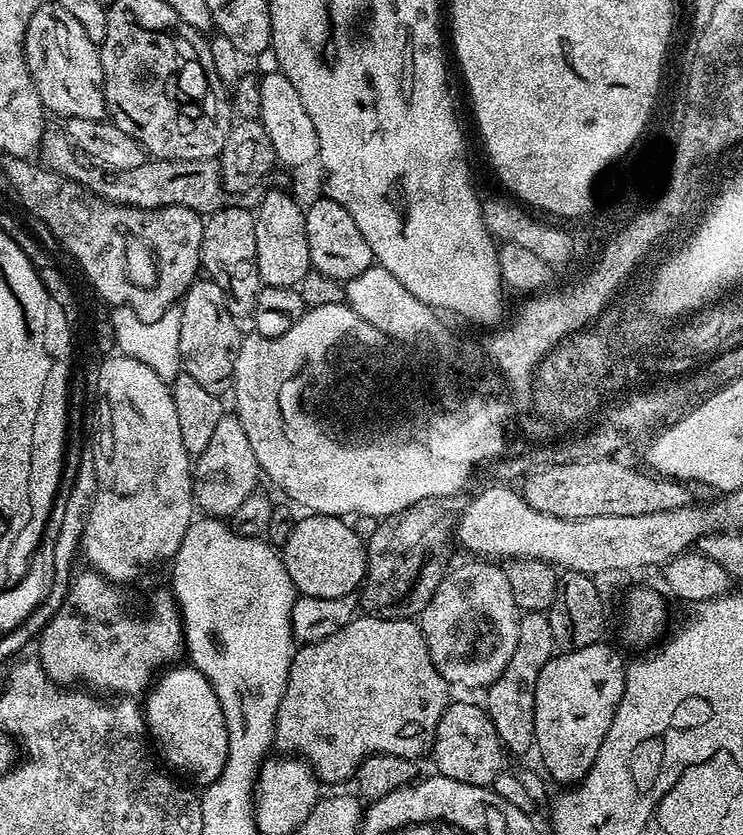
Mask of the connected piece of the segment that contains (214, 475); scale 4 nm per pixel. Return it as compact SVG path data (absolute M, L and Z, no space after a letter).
M226 414L214 429L206 450L195 457L193 478L197 482L194 504L201 513L217 518L232 518L248 495L257 491L256 479L261 479L260 463L254 458L250 438L242 430L242 422L234 414Z

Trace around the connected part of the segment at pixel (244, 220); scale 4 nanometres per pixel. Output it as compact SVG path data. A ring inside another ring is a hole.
M227 206L204 220L200 267L206 273L207 279L222 286L232 316L251 317L262 287L258 274L256 218L251 211L247 212L244 208Z

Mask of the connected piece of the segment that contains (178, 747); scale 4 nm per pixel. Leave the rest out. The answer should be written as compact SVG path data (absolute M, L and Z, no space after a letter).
M169 667L157 675L146 693L142 711L158 752L160 747L159 755L164 755L178 771L197 780L200 786L207 786L216 781L218 774L222 774L222 766L226 766L226 718L218 694L214 694L214 686L210 686L208 679L196 668L180 667Z

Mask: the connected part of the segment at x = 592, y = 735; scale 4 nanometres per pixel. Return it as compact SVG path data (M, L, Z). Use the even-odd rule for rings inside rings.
M607 642L591 644L573 652L557 651L548 659L546 666L542 666L534 694L534 748L537 753L540 751L540 760L544 763L545 770L558 783L564 784L560 786L579 784L586 778L590 766L594 766L594 758L598 758L602 738L606 738L606 730L610 730L610 722L614 722L614 714L622 698L625 671L626 660L623 660Z

